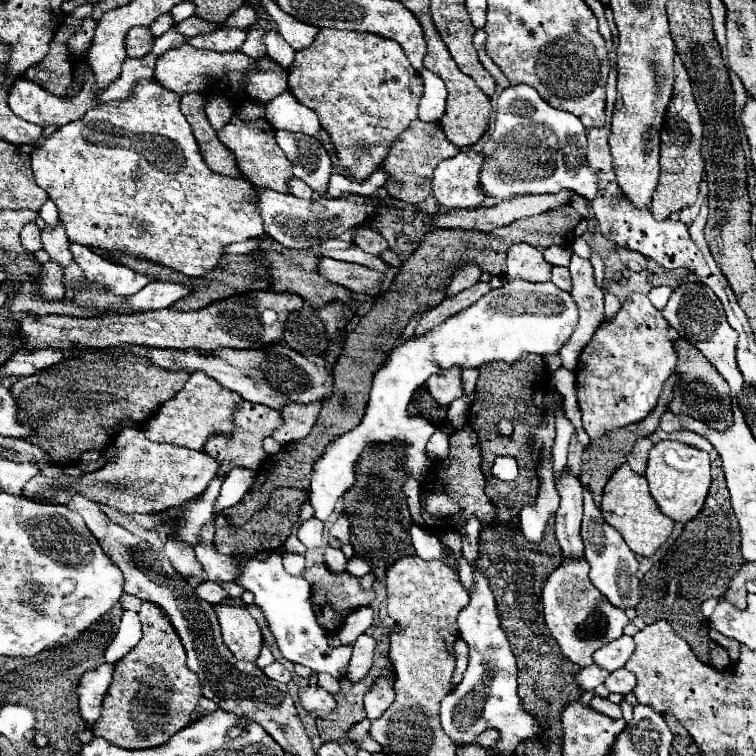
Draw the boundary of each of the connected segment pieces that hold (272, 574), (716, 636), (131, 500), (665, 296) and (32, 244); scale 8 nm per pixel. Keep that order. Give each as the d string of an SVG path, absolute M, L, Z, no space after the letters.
M273 554L267 560L257 560L257 558L237 558L233 556L233 562L239 568L237 574L237 584L243 588L251 590L255 594L255 604L263 610L269 628L279 644L281 654L297 664L303 664L311 668L313 672L327 672L333 678L341 680L347 674L347 666L353 654L353 646L341 644L337 648L329 646L325 630L317 624L313 606L311 606L311 586L305 578L297 576L287 576L281 564L281 556Z
M711 630L711 638L729 652L733 664L739 662L739 648L741 648L741 644L737 644L737 640L733 640L733 638L729 638L729 636L723 636L723 634L719 634L717 630Z
M137 428L121 430L113 446L117 446L117 454L111 456L103 468L81 476L81 480L77 480L77 492L85 492L93 502L103 502L123 514L149 514L181 506L193 496L199 496L221 466L221 462L207 452L151 442Z
M659 286L659 288L653 288L647 296L649 296L649 300L655 304L655 308L663 308L665 304L667 304L667 300L669 300L669 296L671 296L671 288L667 288L667 286Z
M25 224L25 228L21 230L21 244L27 252L39 252L43 250L41 244L41 230L37 228L37 224Z

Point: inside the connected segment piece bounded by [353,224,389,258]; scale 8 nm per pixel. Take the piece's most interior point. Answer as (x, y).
(370, 240)

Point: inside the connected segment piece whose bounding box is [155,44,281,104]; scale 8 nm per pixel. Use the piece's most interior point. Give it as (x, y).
(184, 70)

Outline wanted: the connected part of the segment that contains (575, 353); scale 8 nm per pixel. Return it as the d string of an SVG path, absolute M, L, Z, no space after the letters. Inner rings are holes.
M573 254L569 272L573 276L571 296L579 306L579 324L577 324L571 340L559 350L559 356L561 356L561 362L565 368L575 370L585 344L591 340L597 324L601 324L601 320L605 320L604 292L595 286L593 266L589 260Z

